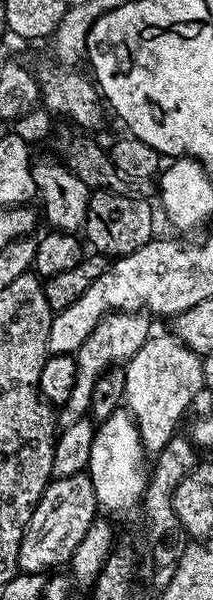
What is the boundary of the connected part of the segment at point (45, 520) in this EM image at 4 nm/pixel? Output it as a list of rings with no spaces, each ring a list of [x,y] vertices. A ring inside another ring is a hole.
[[[87,472],[49,481],[44,494],[40,496],[40,502],[36,504],[30,523],[24,528],[24,538],[20,540],[16,560],[19,572],[47,574],[48,569],[67,566],[74,551],[78,551],[78,543],[82,543],[86,531],[90,531],[97,517],[96,492]]]

